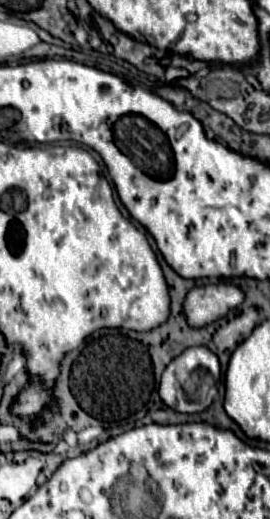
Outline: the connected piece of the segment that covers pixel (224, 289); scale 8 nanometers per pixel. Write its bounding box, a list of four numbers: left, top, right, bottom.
[184,282,244,328]

